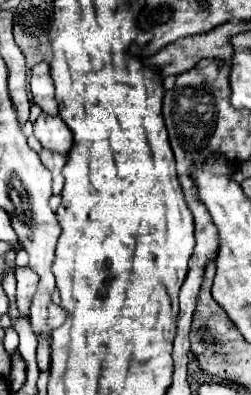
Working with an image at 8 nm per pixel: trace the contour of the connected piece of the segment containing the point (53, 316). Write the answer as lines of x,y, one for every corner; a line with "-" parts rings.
50,304
48,308
48,322
50,322
50,328
58,328
62,322
66,320
66,312
62,312
62,308
58,304

